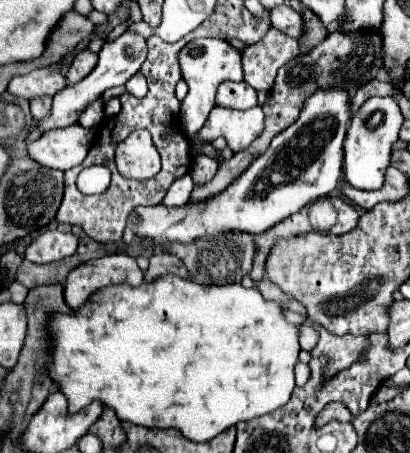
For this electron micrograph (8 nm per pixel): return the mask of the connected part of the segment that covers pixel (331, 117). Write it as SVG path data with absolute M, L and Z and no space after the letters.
M317 90L307 102L303 104L301 116L295 124L291 124L287 130L283 130L279 136L271 140L271 146L265 150L263 156L259 156L245 172L239 176L225 192L213 196L207 202L199 204L185 204L177 208L165 208L165 206L137 206L137 212L143 216L141 226L135 230L137 236L145 240L153 240L157 248L161 248L167 242L193 242L197 238L211 238L219 232L227 230L247 230L251 234L259 234L275 226L277 222L285 220L287 216L295 214L299 208L307 206L309 202L327 196L335 190L343 166L343 140L347 134L347 122L349 122L349 94L345 90Z

